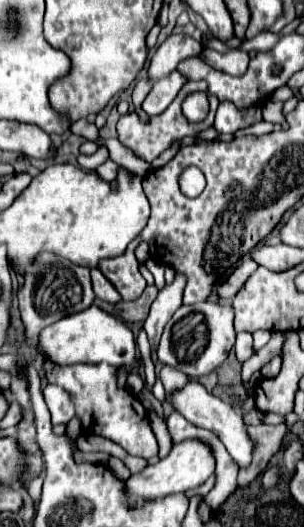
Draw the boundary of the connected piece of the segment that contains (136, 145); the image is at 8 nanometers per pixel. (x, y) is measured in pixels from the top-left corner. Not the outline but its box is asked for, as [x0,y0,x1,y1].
[117,81,219,155]

